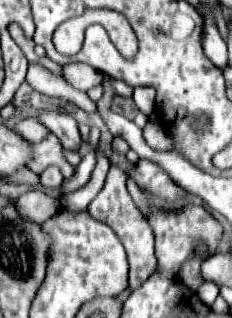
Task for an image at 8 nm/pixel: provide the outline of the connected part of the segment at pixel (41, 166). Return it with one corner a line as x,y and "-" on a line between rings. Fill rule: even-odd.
48,135
44,141
36,143
34,147
36,147
34,149
34,159
28,163
30,171
34,171
34,173
40,175
48,165
58,165
62,169
62,173
64,173
66,179
72,177
74,167
70,167
66,163
66,159
62,155
62,145
60,145
60,141
58,141
56,135

